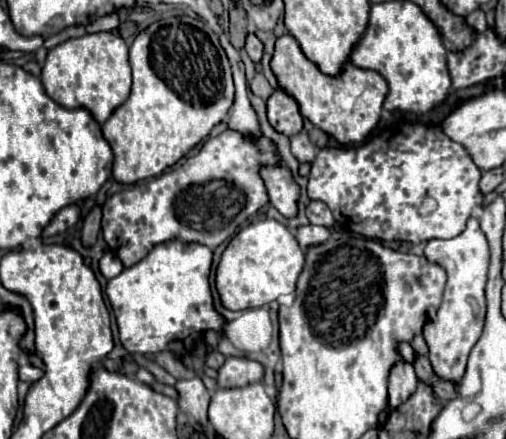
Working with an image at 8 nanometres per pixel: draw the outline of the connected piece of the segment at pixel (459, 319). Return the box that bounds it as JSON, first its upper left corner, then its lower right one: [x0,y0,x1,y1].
[424,217,490,383]

